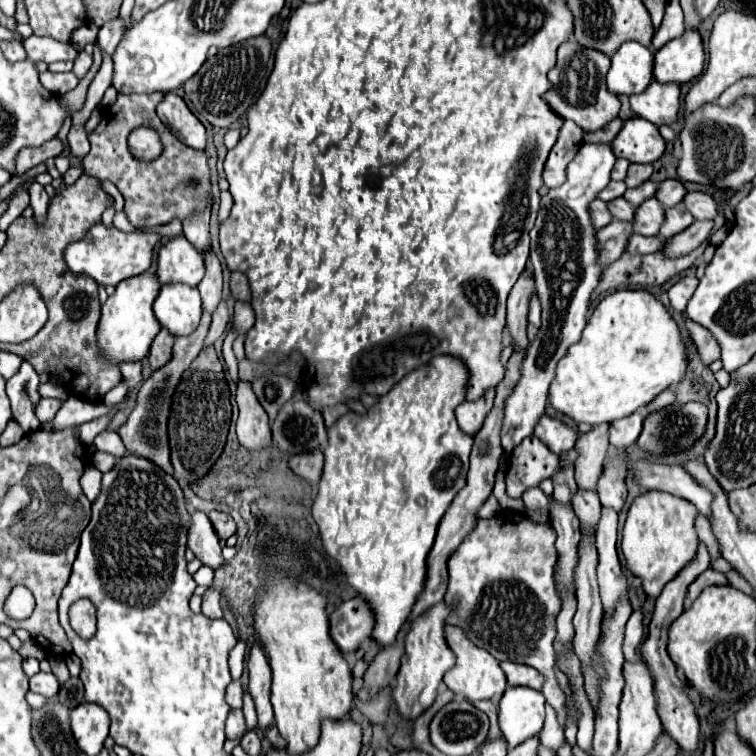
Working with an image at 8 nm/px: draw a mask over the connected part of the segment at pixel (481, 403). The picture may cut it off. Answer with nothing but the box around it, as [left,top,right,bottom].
[456,388,496,436]

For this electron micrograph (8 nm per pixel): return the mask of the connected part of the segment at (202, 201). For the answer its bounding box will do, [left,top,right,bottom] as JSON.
[85,92,212,228]

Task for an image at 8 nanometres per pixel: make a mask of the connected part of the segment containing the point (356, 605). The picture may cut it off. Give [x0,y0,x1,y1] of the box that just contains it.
[330,598,372,654]

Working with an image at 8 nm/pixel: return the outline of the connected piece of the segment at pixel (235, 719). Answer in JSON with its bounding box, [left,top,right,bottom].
[226,710,248,740]

